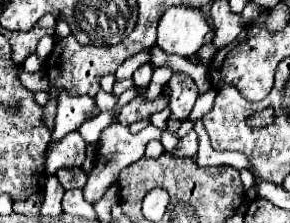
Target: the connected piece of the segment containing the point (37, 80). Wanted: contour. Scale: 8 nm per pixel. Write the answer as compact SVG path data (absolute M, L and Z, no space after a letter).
M23 69L19 71L19 81L23 87L31 91L47 91L47 77L43 77L43 71L39 73L25 73Z

